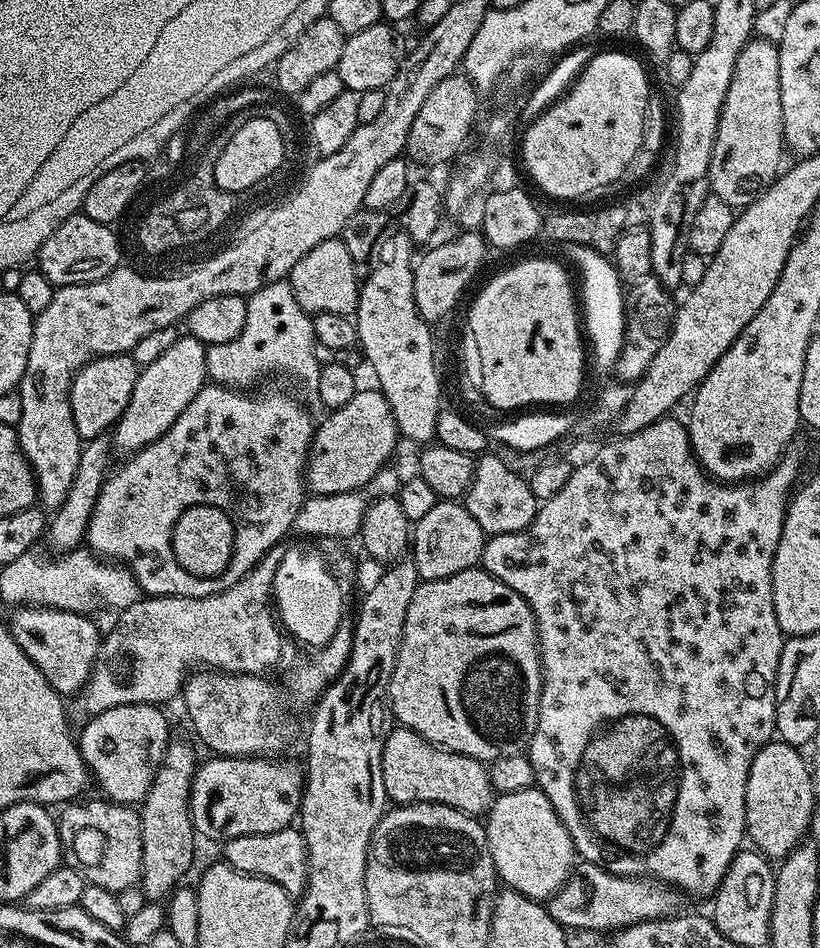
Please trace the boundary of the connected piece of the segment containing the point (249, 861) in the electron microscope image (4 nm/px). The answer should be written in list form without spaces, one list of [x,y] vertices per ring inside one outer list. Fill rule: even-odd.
[[[289,826],[270,834],[242,834],[242,838],[223,841],[222,848],[223,863],[229,864],[234,870],[274,882],[282,886],[282,890],[286,890],[290,897],[299,898],[304,895],[304,887],[308,884],[308,851],[299,827]]]

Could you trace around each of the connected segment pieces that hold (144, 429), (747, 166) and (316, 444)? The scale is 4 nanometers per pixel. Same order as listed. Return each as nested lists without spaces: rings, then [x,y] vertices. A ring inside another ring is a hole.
[[[187,334],[177,335],[174,346],[164,351],[154,362],[140,368],[140,377],[134,382],[134,394],[130,394],[130,402],[126,402],[126,410],[122,410],[120,421],[111,429],[113,445],[124,454],[136,452],[144,445],[162,438],[174,422],[178,422],[178,414],[194,402],[198,390],[202,390],[208,380],[206,354],[208,349],[198,338]]]
[[[753,38],[738,54],[730,90],[718,122],[714,150],[710,154],[708,187],[734,210],[755,200],[781,171],[780,155],[786,152],[782,94],[780,93],[780,50],[771,40]]]
[[[375,387],[358,390],[346,406],[331,409],[324,421],[315,425],[304,479],[309,493],[342,494],[364,490],[371,485],[381,468],[389,463],[396,448],[398,433],[390,402]]]

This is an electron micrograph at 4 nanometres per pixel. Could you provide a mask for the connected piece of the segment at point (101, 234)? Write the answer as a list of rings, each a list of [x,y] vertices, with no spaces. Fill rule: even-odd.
[[[77,214],[66,218],[38,253],[38,271],[53,286],[66,284],[89,284],[98,282],[98,278],[106,278],[115,268],[121,267],[120,240],[112,233],[113,229],[102,222],[94,222],[94,218]]]

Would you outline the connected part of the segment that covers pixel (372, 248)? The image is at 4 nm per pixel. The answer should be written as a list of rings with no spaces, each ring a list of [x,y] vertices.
[[[413,179],[407,190],[403,192],[402,198],[398,198],[398,202],[394,202],[394,206],[390,211],[375,212],[363,207],[360,211],[354,213],[350,218],[350,222],[346,222],[342,239],[346,250],[350,250],[350,258],[354,258],[357,269],[364,270],[369,267],[368,259],[371,256],[373,259],[374,253],[385,235],[383,232],[387,230],[392,216],[405,228],[401,229],[406,233],[409,240],[419,242],[419,240],[429,239],[428,241],[431,241],[433,239],[431,236],[435,234],[436,227],[440,224],[440,212],[442,213],[441,189],[439,187],[435,188],[428,180]]]

